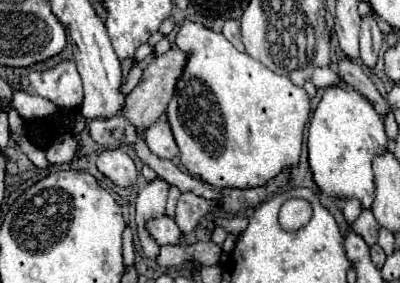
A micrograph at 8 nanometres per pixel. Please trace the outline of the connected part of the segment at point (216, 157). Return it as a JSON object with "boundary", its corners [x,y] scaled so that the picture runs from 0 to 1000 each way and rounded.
{"boundary":[[[475,71],[450,99],[435,155],[480,170],[460,261],[440,297],[435,346],[420,367],[420,438],[430,445],[450,523],[455,587],[490,629],[540,664],[645,664],[690,629],[710,594],[750,572],[760,445],[775,403],[770,332],[725,290],[720,269],[685,261],[655,219],[595,184],[555,120],[485,85]]]}

